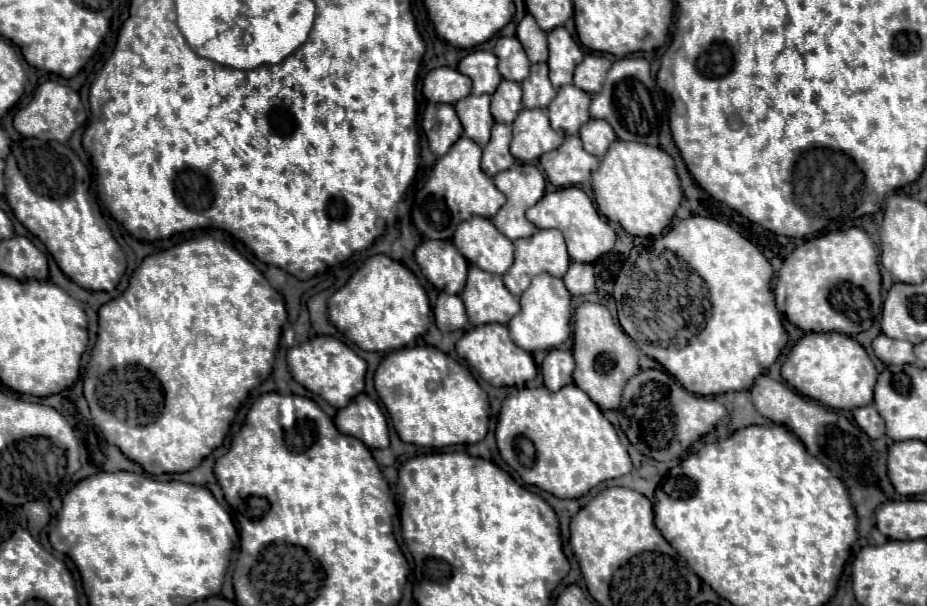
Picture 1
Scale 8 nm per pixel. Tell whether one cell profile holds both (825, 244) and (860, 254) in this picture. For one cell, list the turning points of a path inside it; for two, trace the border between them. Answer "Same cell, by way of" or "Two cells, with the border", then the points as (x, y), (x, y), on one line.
Same cell, by way of (843, 251)

